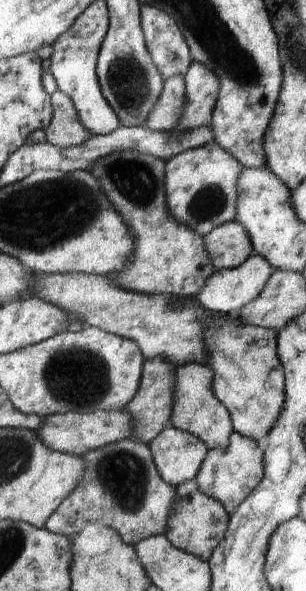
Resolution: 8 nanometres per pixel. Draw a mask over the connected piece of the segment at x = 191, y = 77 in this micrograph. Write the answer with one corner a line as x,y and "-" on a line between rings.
192,61
192,66
183,78
186,80
187,108
176,129
198,128
210,125
214,116
216,101
219,100
221,80
214,71
203,63

